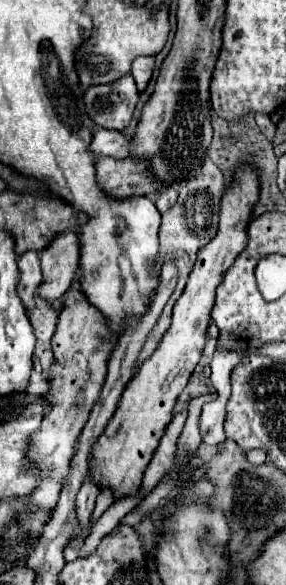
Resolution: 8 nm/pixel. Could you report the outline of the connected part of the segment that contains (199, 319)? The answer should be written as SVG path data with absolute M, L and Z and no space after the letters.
M239 170L235 174L233 184L227 188L221 200L217 236L205 248L199 250L197 262L189 274L187 286L181 298L175 302L173 318L167 334L159 342L153 356L139 366L137 374L127 384L111 422L107 424L99 440L93 444L89 464L91 464L91 476L99 482L99 486L109 486L119 496L135 494L137 488L141 486L143 472L151 462L155 448L159 446L165 426L171 422L175 400L185 388L193 368L201 358L201 352L205 346L205 334L211 318L211 308L215 304L215 288L219 286L223 272L233 264L235 256L243 250L243 244L247 244L245 230L247 230L247 224L251 222L251 210L257 198L259 198L257 172Z

